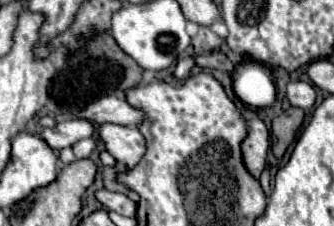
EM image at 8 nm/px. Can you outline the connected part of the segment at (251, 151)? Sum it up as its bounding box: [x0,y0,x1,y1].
[243,119,269,179]

